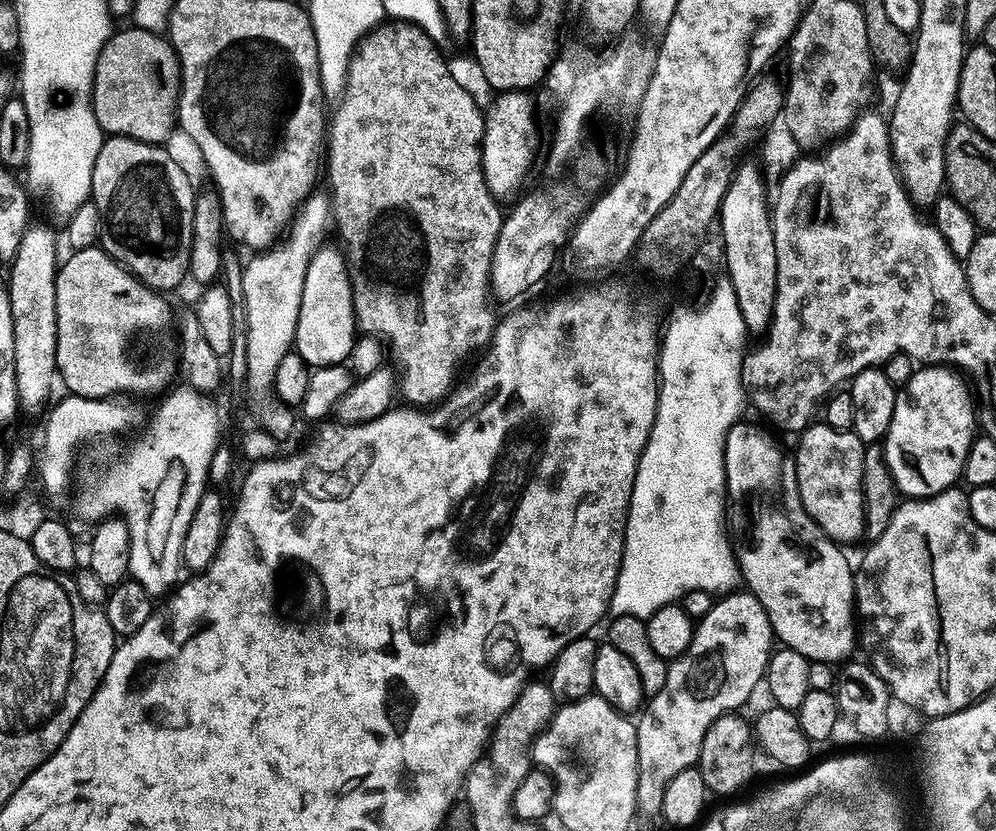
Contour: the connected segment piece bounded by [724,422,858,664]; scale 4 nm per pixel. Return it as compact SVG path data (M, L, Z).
M737 422L726 434L724 443L727 499L748 504L748 512L752 515L752 524L748 520L740 520L730 528L732 551L743 583L748 583L745 584L747 591L762 602L762 610L766 610L770 618L772 635L783 647L798 650L798 654L810 662L821 660L828 664L831 660L843 661L848 658L843 656L851 654L852 644L854 648L858 640L858 628L854 623L856 582L853 565L848 565L845 549L822 531L810 514L806 514L798 494L795 459L776 445L771 431L763 432L756 424L744 423Z

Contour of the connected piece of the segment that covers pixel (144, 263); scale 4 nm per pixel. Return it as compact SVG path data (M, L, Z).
M108 136L98 158L94 162L91 203L98 206L100 215L99 247L120 263L132 275L138 277L147 288L168 294L188 276L194 206L198 195L192 189L192 180L184 168L167 152L167 147L147 144L125 136Z

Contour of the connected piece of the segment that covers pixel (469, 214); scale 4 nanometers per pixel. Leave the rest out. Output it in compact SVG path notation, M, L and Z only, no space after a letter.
M384 22L380 27L375 28L373 32L369 32L367 36L361 40L359 47L356 48L355 54L348 67L348 77L346 78L346 86L344 87L344 95L342 99L335 105L336 113L331 113L330 125L326 134L326 152L328 148L328 184L332 187L330 191L330 216L334 221L334 232L340 235L338 241L339 247L344 255L344 265L348 271L348 282L352 291L352 305L354 306L354 314L356 315L357 329L365 336L373 336L380 341L381 345L386 346L386 352L392 355L391 367L394 369L395 375L398 377L398 392L404 395L403 403L408 406L436 406L441 403L453 391L454 385L457 383L456 375L460 372L460 367L471 358L475 357L481 350L487 349L491 345L492 337L496 331L498 316L492 313L492 308L488 305L488 296L490 300L490 285L492 283L492 259L494 258L494 248L498 242L498 234L500 233L500 225L502 223L502 211L498 205L497 197L492 195L491 190L486 186L484 181L484 117L485 113L482 108L476 105L476 100L456 81L454 73L448 69L448 64L444 61L440 54L441 49L433 43L431 39L419 28L403 22Z

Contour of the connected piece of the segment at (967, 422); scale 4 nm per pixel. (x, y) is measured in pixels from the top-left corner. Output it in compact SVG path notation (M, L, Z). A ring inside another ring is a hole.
M948 366L917 367L896 393L893 417L882 439L884 464L892 476L896 492L904 498L923 498L953 487L964 475L966 454L977 435L978 410L965 379Z

